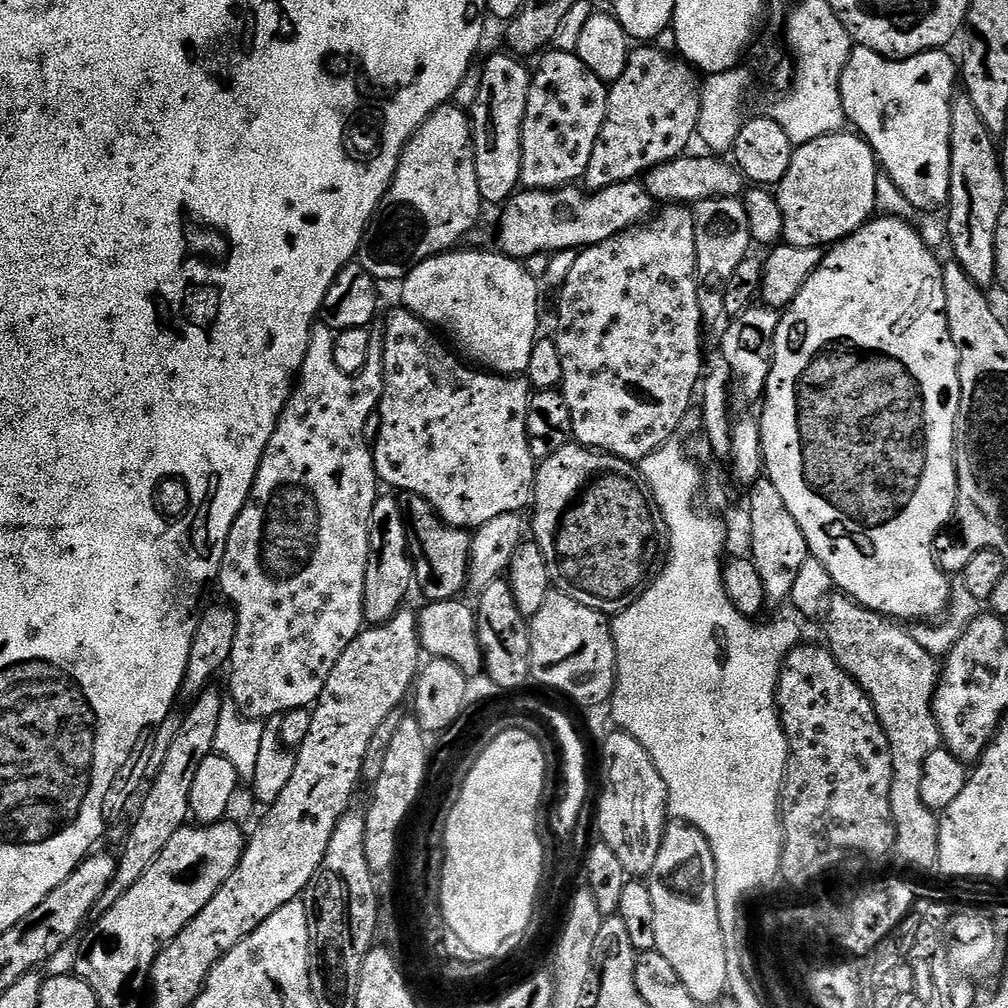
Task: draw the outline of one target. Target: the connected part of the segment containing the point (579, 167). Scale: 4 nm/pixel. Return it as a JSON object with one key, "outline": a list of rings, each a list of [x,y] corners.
{"outline":[[[548,50],[539,60],[540,65],[532,72],[532,85],[526,102],[526,118],[522,122],[520,182],[525,189],[546,192],[583,181],[590,166],[590,154],[594,154],[594,142],[598,142],[598,134],[606,118],[609,85],[600,80],[598,74],[594,74],[594,70],[590,70],[590,66],[586,66],[586,62],[582,62],[582,58],[578,58],[575,52]]]}

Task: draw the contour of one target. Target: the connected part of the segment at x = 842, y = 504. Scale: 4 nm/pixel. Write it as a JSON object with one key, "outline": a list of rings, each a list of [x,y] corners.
{"outline":[[[880,214],[857,232],[851,232],[845,240],[827,249],[820,266],[814,270],[814,274],[810,274],[810,278],[806,278],[806,286],[802,286],[791,304],[783,309],[772,347],[768,387],[764,389],[762,397],[764,413],[758,416],[766,478],[774,482],[778,494],[782,494],[790,514],[794,514],[794,522],[802,526],[809,553],[815,560],[822,562],[822,566],[826,566],[833,585],[843,595],[851,596],[871,612],[879,612],[881,616],[900,622],[926,622],[939,617],[947,612],[948,601],[952,599],[950,576],[940,569],[936,561],[936,539],[948,523],[953,523],[956,515],[956,426],[962,420],[960,359],[946,318],[944,264],[928,249],[927,242],[920,237],[914,225],[899,216]]]}

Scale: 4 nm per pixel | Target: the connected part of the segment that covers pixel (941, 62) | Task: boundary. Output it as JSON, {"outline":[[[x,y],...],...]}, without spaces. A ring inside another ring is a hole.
{"outline":[[[856,46],[842,70],[840,89],[847,123],[876,151],[883,175],[888,176],[918,210],[943,209],[950,190],[950,118],[952,102],[958,92],[958,64],[952,61],[950,53],[933,50],[897,60]]]}

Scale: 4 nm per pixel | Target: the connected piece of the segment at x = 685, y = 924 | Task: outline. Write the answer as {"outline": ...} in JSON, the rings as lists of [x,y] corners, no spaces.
{"outline":[[[683,820],[669,822],[664,827],[662,846],[658,846],[658,858],[654,858],[646,883],[654,902],[656,952],[668,959],[694,1002],[716,1006],[728,992],[727,954],[722,922],[718,918],[716,863],[706,834]]]}

